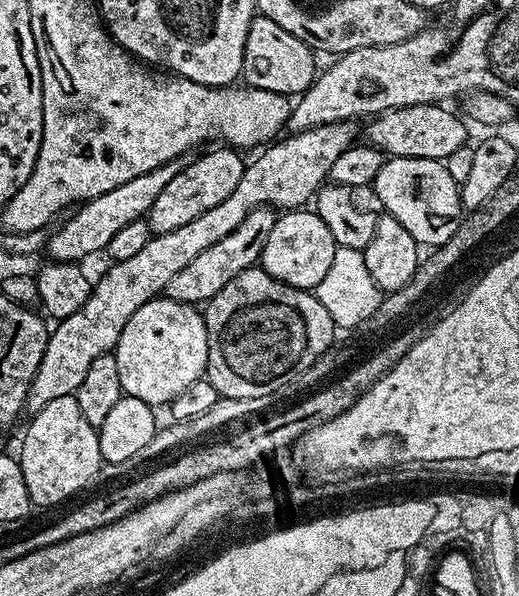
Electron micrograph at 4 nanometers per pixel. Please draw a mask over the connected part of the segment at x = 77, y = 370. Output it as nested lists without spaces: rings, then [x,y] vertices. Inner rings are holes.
[[[343,120],[305,132],[294,132],[269,143],[259,153],[261,156],[245,167],[238,186],[234,186],[234,194],[230,194],[226,202],[214,206],[214,210],[206,210],[206,214],[198,214],[194,222],[186,222],[186,226],[178,226],[178,230],[155,233],[139,254],[108,266],[112,268],[106,269],[104,277],[93,283],[90,298],[86,298],[82,310],[74,310],[74,314],[59,321],[56,328],[49,331],[46,354],[42,354],[38,374],[34,374],[34,382],[30,382],[27,411],[32,414],[41,412],[57,398],[76,393],[90,366],[115,349],[118,338],[122,338],[122,330],[126,330],[126,322],[130,322],[133,314],[142,310],[146,302],[157,299],[167,289],[170,278],[175,278],[184,267],[190,266],[202,250],[214,246],[214,242],[222,242],[226,234],[238,230],[242,218],[246,218],[250,210],[267,207],[303,209],[307,205],[304,203],[307,200],[309,203],[325,185],[330,166],[334,166],[342,150],[357,143],[356,127],[353,121]]]

